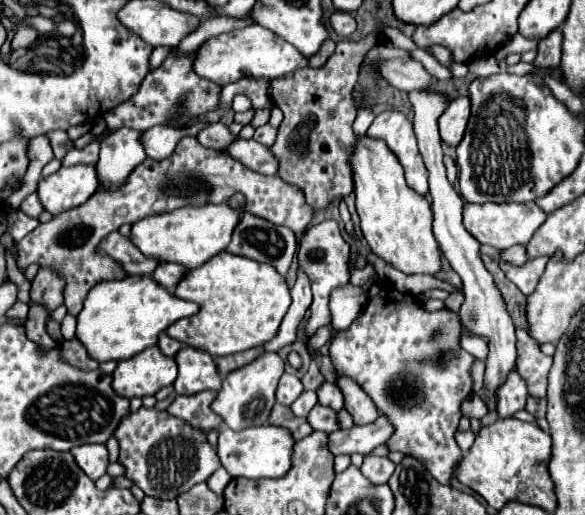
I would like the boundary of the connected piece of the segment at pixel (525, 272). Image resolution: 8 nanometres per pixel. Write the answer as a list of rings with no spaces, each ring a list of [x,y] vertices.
[[[542,256],[542,258],[536,258],[536,260],[528,260],[524,266],[516,268],[514,264],[500,260],[500,268],[508,276],[508,280],[512,280],[528,296],[528,294],[534,292],[538,280],[540,280],[540,276],[546,268],[546,262],[548,262],[548,256]]]

